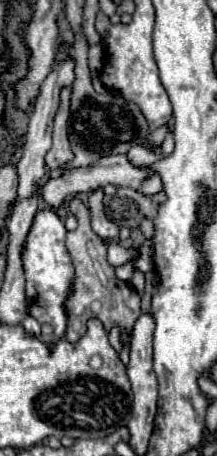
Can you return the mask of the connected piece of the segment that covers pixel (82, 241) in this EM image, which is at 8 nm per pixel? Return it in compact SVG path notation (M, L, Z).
M71 198L69 210L77 218L77 228L67 234L67 250L69 250L69 254L73 258L73 266L75 266L75 284L73 284L73 292L67 300L69 324L67 324L65 340L75 344L87 332L87 320L93 318L95 308L97 308L97 318L105 326L105 332L109 332L113 326L119 326L121 332L127 332L131 336L133 324L141 314L139 312L141 298L133 288L129 290L129 284L115 278L115 268L107 264L107 244L103 244L103 240L99 240L99 236L95 236L95 232L91 228L89 208L79 198Z

